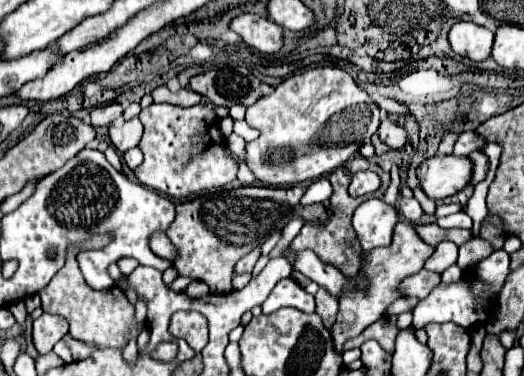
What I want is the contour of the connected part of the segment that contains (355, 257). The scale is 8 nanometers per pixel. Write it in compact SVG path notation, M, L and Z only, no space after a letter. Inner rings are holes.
M353 156L349 162L345 162L341 168L337 168L337 170L329 176L329 180L331 180L335 192L333 192L333 196L331 196L331 200L329 200L331 204L329 204L329 222L327 222L327 226L323 226L323 228L321 228L321 226L319 226L319 228L315 228L315 226L303 226L303 230L301 230L301 232L295 236L295 240L289 244L289 246L291 246L289 252L313 250L313 252L319 256L319 260L323 260L325 264L333 264L333 266L339 268L345 276L355 276L357 270L359 270L359 262L361 262L361 246L359 246L357 234L355 234L355 230L353 230L353 226L351 226L351 216L353 216L355 208L357 208L361 202L370 198L381 199L387 186L389 186L389 182L391 182L391 176L389 176L389 172L385 172L381 166L367 162L363 156ZM359 170L379 170L382 185L379 190L373 194L360 198L351 198L351 196L347 194L347 186L349 186L349 182L351 182L351 176L353 176L355 172L359 172Z

